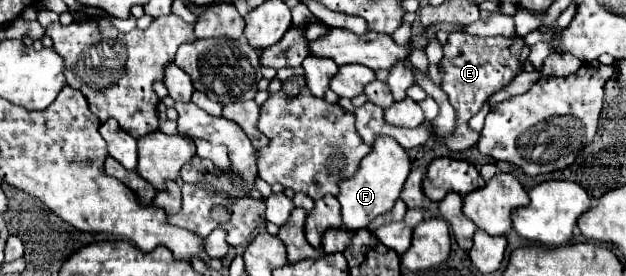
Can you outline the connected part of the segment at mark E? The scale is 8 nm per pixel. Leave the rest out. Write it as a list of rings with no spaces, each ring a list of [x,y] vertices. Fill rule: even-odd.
[[[465,31],[449,33],[447,43],[443,45],[443,65],[445,77],[441,89],[447,93],[451,105],[457,111],[457,129],[449,137],[441,138],[451,151],[463,151],[475,145],[480,133],[469,129],[467,121],[483,107],[483,103],[497,91],[505,89],[519,73],[519,57],[525,41],[519,35],[513,37],[475,37]]]

